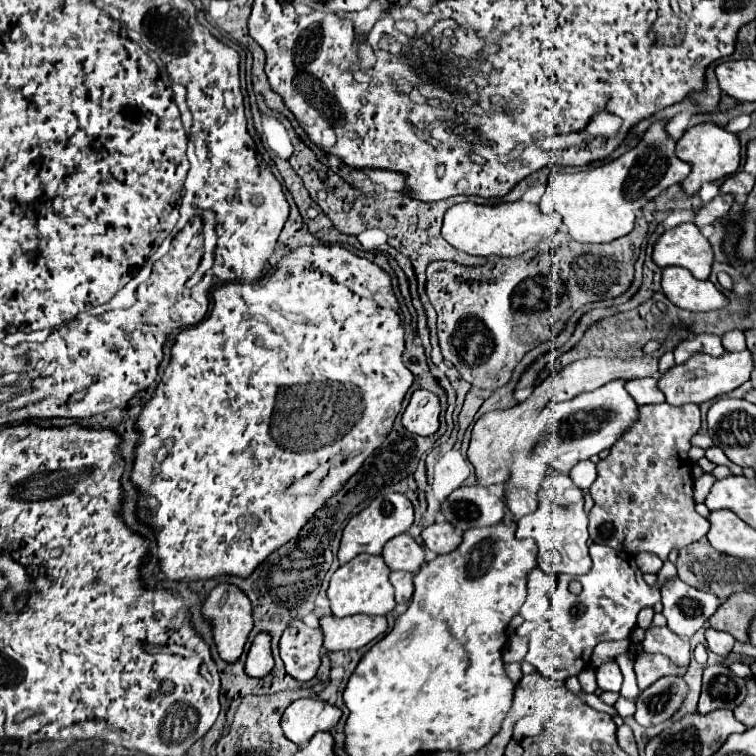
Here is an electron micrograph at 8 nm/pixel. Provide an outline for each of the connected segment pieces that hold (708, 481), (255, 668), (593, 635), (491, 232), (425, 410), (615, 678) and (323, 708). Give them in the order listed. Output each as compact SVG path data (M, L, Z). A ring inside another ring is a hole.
M709 473L701 475L701 477L695 481L695 495L693 495L695 503L703 503L703 501L705 501L705 497L707 497L707 493L709 493L709 489L711 489L711 485L713 485L715 481L717 481L717 479L715 479L713 475L709 475Z
M261 633L255 637L247 663L245 663L245 673L255 679L263 679L269 675L273 669L273 655L271 655L271 637L267 633Z
M597 543L589 547L589 553L593 559L593 569L581 577L557 577L547 621L543 621L529 635L529 651L525 661L553 681L565 681L571 675L579 675L589 665L593 647L597 643L629 639L637 625L637 613L645 607L653 607L661 599L661 591L643 581L643 573L635 565L633 555L625 551L613 551L611 547ZM571 581L579 581L583 585L581 595L569 593L567 585Z
M515 201L499 205L475 205L459 203L447 209L443 221L443 239L459 251L481 257L517 257L533 247L539 247L541 241L553 237L561 225L559 215L541 213L539 205Z
M415 391L403 413L403 425L415 435L433 435L439 429L441 403L431 391Z
M607 661L601 667L597 667L595 675L597 675L599 689L603 689L603 691L619 691L621 689L623 675L621 675L619 665L615 661Z
M321 699L293 701L281 719L281 729L295 745L305 745L315 733L331 731L341 719L341 709Z

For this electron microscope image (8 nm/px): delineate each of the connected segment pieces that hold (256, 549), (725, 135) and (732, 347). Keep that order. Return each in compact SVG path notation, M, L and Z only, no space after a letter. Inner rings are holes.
M339 245L299 247L291 251L289 255L281 257L267 279L255 281L255 283L225 283L219 289L215 289L211 315L203 319L203 323L187 327L175 337L173 357L163 371L161 383L157 385L151 401L141 409L141 415L135 421L135 431L139 433L139 441L137 441L135 461L133 461L129 479L133 481L137 489L149 491L159 501L157 523L161 525L161 531L157 537L157 559L159 559L159 573L163 573L163 581L191 583L191 581L215 579L221 575L235 575L235 577L247 579L257 569L257 565L269 557L269 553L277 551L279 547L283 547L285 543L289 543L291 539L299 535L299 531L313 519L313 515L326 505L328 499L339 491L349 477L359 470L364 461L385 441L385 435L389 435L389 431L393 429L393 423L401 411L405 393L413 385L413 373L401 361L401 355L405 351L403 335L405 331L403 331L401 309L393 293L391 277L369 259L357 257L355 253ZM165 439L173 439L173 447L161 463L161 473L151 483L147 479L151 477L151 471L153 471L151 469L153 451L159 449ZM333 457L345 458L331 466L330 473L322 480L316 493L301 493L301 495L287 493L287 489L295 481L301 481L305 475L315 473L321 465L329 463Z
M703 123L697 127L691 127L683 133L683 137L677 141L677 157L685 163L691 165L691 173L689 177L681 183L681 191L687 197L693 197L699 193L703 183L711 183L711 181L719 181L725 179L727 175L733 175L739 167L739 139L737 135L721 129L715 123Z
M729 331L723 335L723 347L725 351L745 351L745 335L743 331Z

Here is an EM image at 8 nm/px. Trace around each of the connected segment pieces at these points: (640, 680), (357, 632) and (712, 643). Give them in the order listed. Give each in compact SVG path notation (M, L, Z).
M641 653L635 659L635 675L637 675L637 685L639 689L647 689L653 685L657 679L667 677L667 675L685 675L687 665L679 667L671 659L665 659L665 655L649 655Z
M327 615L321 617L319 623L323 631L323 647L327 651L361 649L387 631L387 619L371 615L351 615L343 619Z
M707 627L707 631L705 631L705 639L707 639L707 649L717 655L731 653L731 649L735 645L735 639L729 633L723 633L723 631L717 631L711 627Z

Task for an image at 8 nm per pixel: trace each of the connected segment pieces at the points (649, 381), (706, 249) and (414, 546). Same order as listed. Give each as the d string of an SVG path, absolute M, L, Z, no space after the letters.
M647 377L647 379L633 379L629 383L625 383L625 389L629 391L629 395L635 399L635 403L639 405L649 405L649 403L663 403L665 395L663 391L657 387L657 379L655 377Z
M681 223L659 237L653 249L653 261L661 269L679 265L689 269L697 279L709 279L713 249L695 223Z
M409 533L397 535L383 547L383 559L391 571L417 573L425 563L425 547L413 541Z

